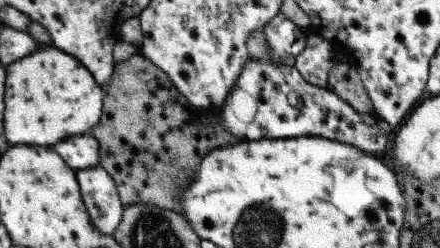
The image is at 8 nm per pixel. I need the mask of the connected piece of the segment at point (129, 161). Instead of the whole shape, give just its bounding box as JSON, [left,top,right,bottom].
[87,54,238,215]

